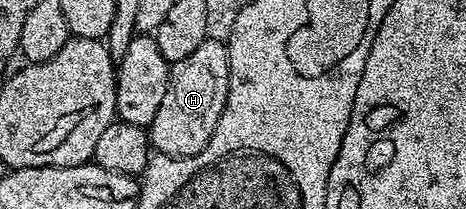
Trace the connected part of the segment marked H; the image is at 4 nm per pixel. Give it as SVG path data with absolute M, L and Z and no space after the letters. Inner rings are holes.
M215 36L208 37L206 42L197 44L192 54L185 60L174 63L171 67L171 79L165 92L165 100L161 100L161 108L157 108L157 116L153 116L149 127L149 142L158 153L170 158L188 158L197 156L201 148L209 144L213 132L217 128L217 120L221 120L221 112L227 103L229 92L229 56L226 45Z

